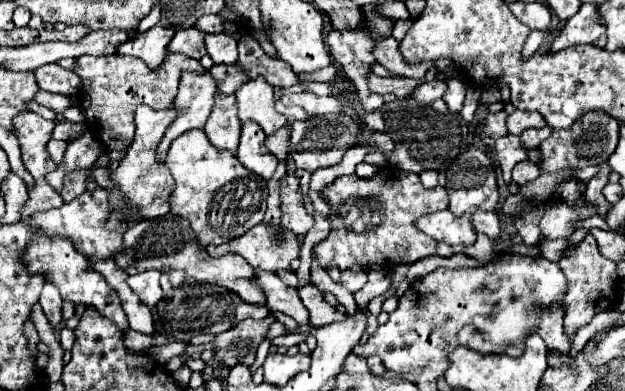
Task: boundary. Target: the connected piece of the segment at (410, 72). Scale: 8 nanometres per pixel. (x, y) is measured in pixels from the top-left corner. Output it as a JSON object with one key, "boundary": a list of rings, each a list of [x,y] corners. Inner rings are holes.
{"boundary":[[[393,36],[377,38],[373,46],[373,56],[395,78],[425,78],[427,70],[431,68],[427,66],[427,62],[423,62],[423,66],[407,66],[407,62],[399,58],[399,42]]]}

